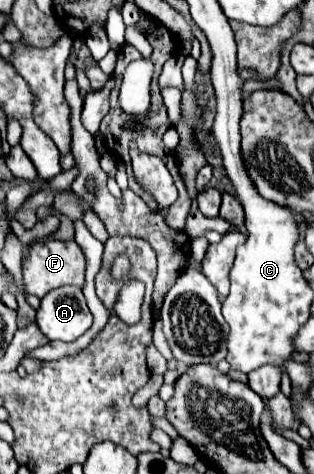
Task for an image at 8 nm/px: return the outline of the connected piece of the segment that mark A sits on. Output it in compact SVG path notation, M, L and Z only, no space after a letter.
M67 285L53 289L41 299L41 307L37 309L37 325L49 341L69 343L79 339L93 325L93 315L81 289Z

